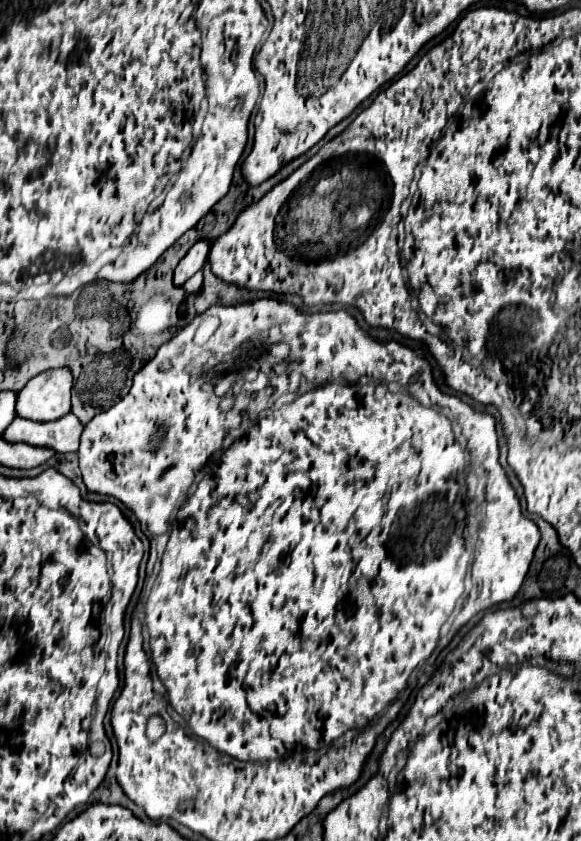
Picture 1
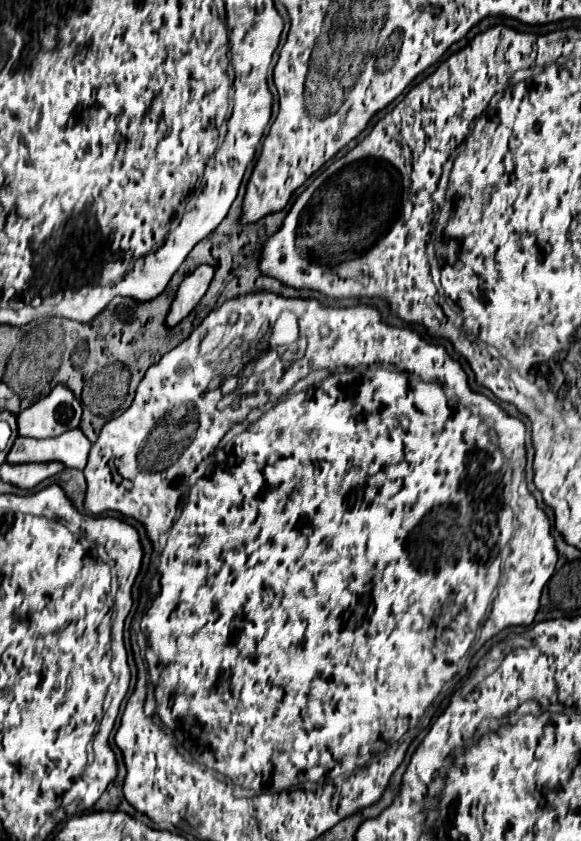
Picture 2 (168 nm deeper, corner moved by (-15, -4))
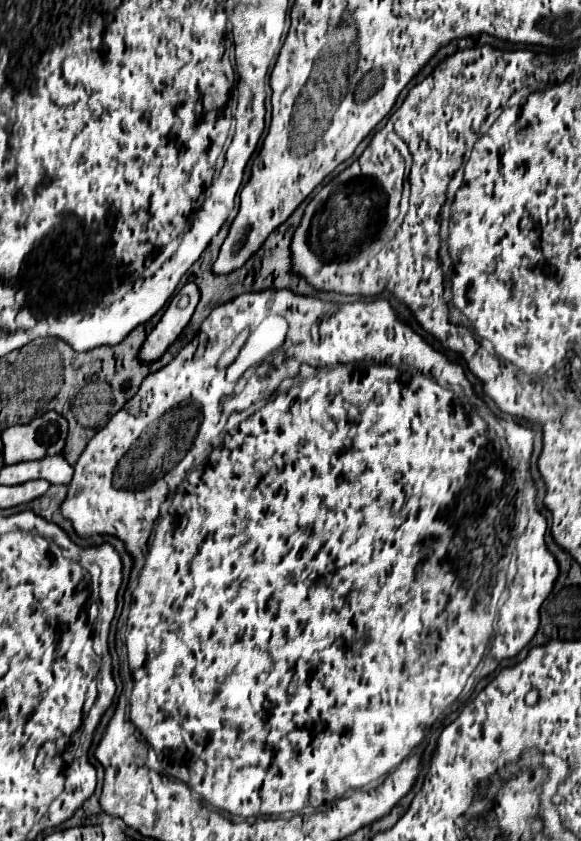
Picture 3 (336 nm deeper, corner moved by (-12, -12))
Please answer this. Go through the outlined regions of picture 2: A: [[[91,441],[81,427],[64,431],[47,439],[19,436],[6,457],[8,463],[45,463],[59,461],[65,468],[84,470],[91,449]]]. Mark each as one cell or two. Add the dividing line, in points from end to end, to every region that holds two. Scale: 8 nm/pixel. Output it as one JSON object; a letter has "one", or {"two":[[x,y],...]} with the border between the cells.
{"A":"one"}

